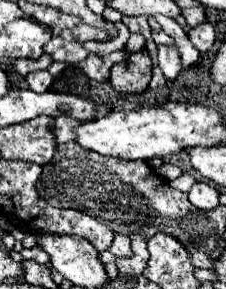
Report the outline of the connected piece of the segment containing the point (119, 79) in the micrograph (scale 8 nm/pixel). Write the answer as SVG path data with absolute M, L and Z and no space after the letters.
M136 52L130 54L128 62L122 62L120 66L112 68L110 84L116 92L124 94L142 94L148 88L148 82L152 78L152 62L148 52Z

